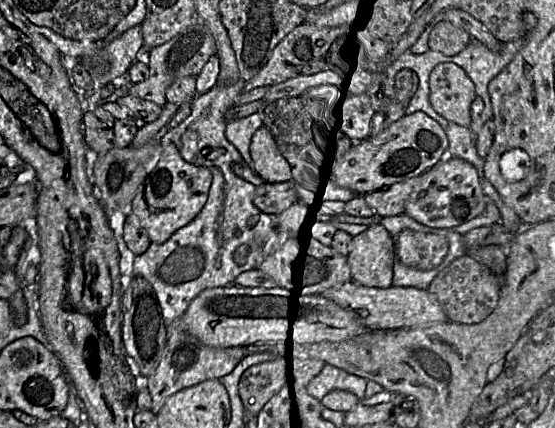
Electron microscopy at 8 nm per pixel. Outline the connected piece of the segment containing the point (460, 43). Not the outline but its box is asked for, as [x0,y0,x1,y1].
[428,21,472,56]

